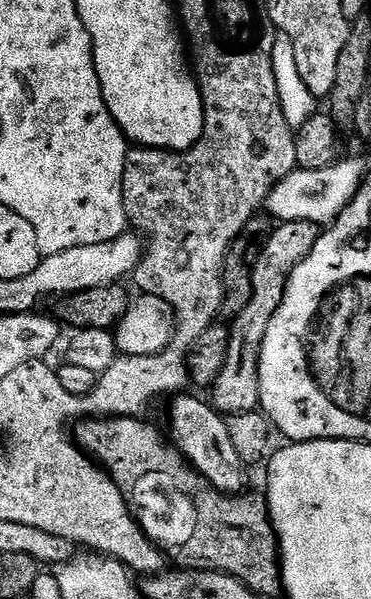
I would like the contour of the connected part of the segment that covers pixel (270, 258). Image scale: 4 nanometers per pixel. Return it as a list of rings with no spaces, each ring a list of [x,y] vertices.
[[[311,221],[284,222],[276,227],[260,252],[259,259],[254,259],[251,271],[252,298],[229,326],[229,356],[225,356],[225,368],[221,368],[221,376],[217,376],[213,387],[213,405],[224,416],[253,414],[260,409],[259,361],[265,332],[269,332],[269,324],[277,308],[281,308],[281,300],[285,300],[292,274],[305,260],[305,256],[309,256],[321,233],[321,228]]]

